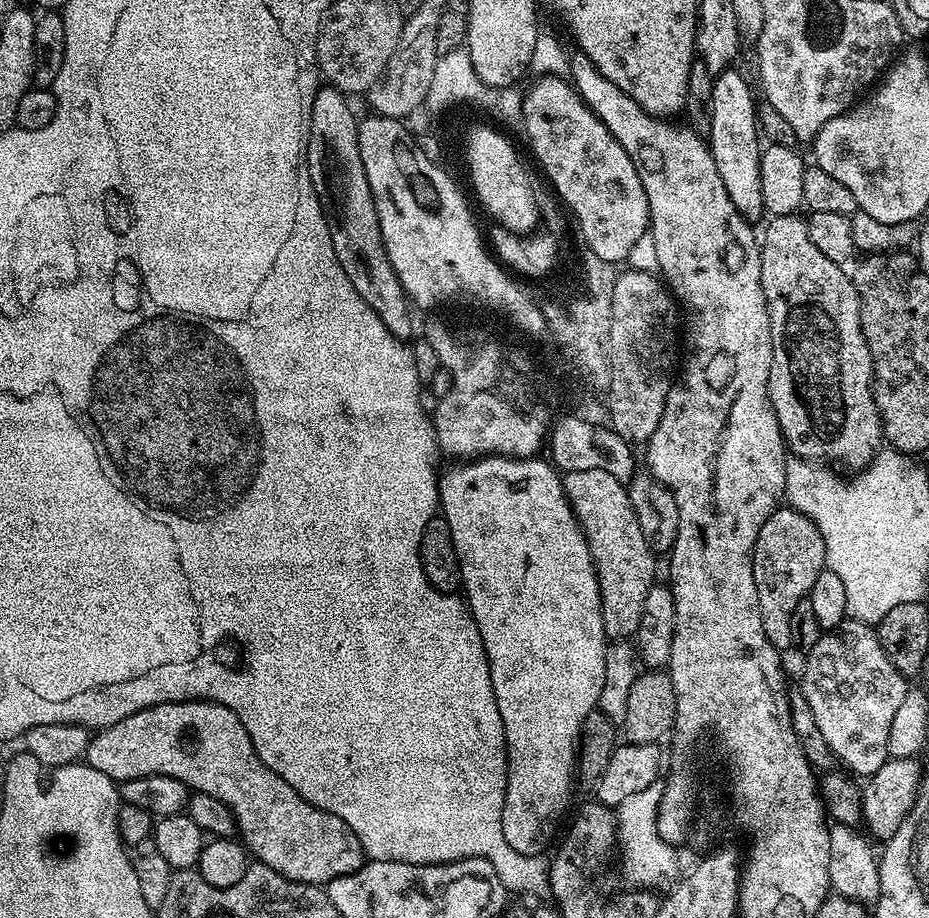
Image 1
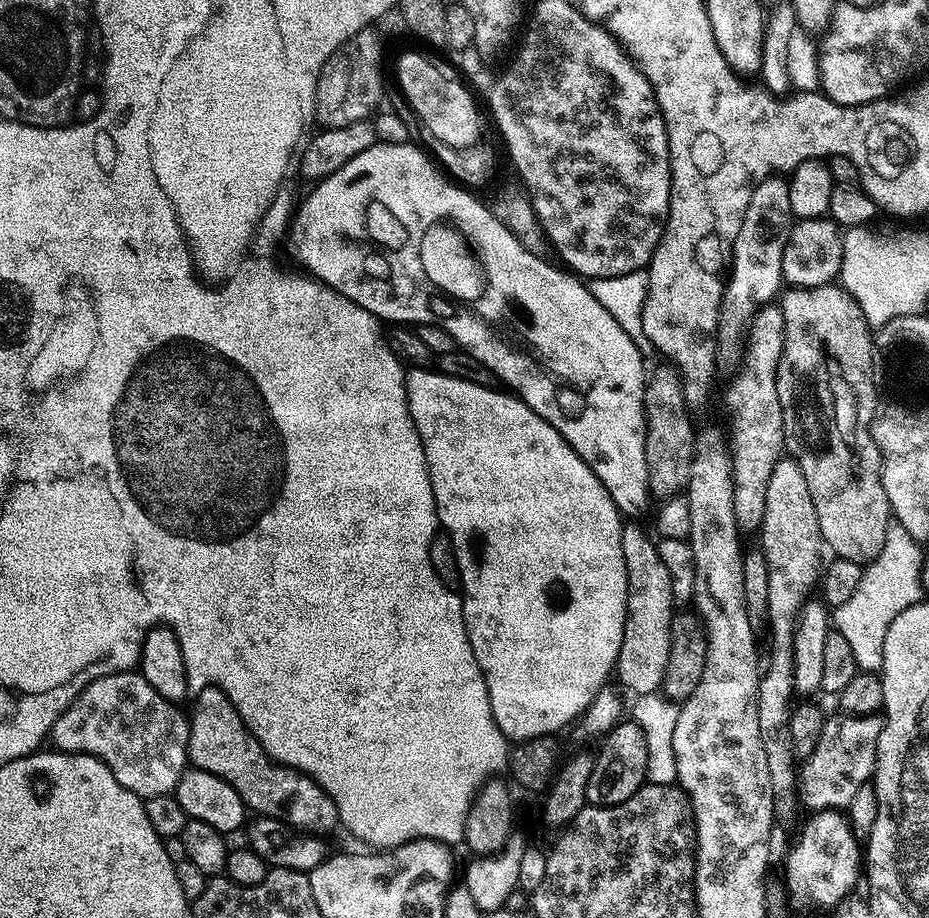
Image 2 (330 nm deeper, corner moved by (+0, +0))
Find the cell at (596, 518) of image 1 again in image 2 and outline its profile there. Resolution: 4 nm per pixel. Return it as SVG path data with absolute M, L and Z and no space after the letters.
M625 527L622 534L622 558L626 558L626 578L628 579L628 609L626 610L626 626L622 638L622 650L616 659L615 675L636 696L645 696L651 692L660 692L666 674L666 662L670 658L670 634L672 633L672 617L674 601L670 590L670 570L656 549L657 541L651 540L640 528Z

